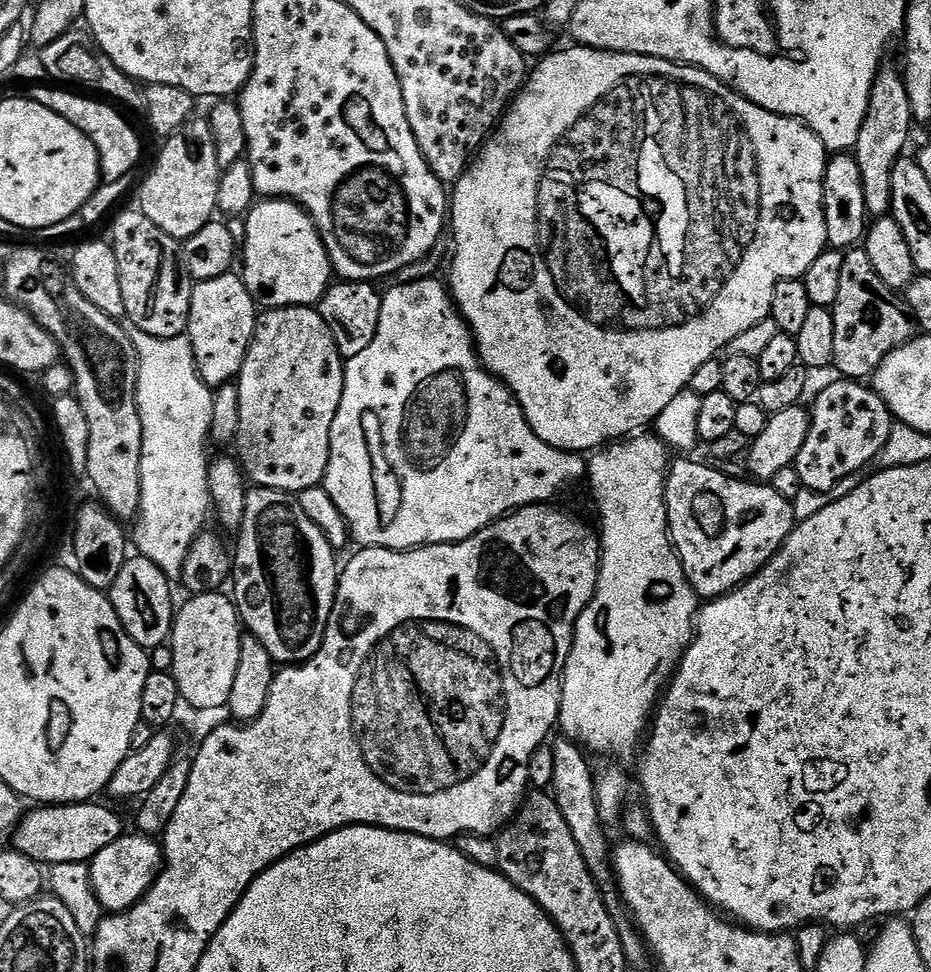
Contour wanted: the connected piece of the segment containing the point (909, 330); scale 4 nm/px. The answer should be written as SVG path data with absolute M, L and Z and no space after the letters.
M863 247L844 252L838 298L832 303L834 318L834 358L832 368L841 377L864 382L882 366L888 354L913 339L914 321L898 299L897 293L878 278Z

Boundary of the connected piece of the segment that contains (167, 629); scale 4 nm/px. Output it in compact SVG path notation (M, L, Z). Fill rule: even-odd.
M139 554L129 555L124 561L118 578L114 578L110 589L110 599L126 634L139 648L153 650L169 643L174 619L174 604L172 608L173 581L168 579L150 558Z

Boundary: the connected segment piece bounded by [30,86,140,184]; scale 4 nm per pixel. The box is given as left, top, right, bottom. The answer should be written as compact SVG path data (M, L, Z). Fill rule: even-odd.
M64 86L52 87L56 88L34 89L30 92L31 99L54 110L54 114L66 118L66 122L78 126L78 130L82 130L82 134L86 134L86 138L94 142L100 159L100 174L103 183L118 182L118 178L132 176L135 173L136 163L140 160L140 136L128 125L127 118L119 112L121 109L103 99L93 98L91 95L81 94L79 91L69 90Z

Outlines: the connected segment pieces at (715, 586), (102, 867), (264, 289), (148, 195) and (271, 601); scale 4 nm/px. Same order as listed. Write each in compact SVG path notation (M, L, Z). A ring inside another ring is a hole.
M680 458L677 464L675 461L668 469L668 483L664 490L664 501L668 507L668 530L672 546L684 568L684 577L696 591L697 597L709 601L717 596L728 595L740 584L745 584L753 574L761 572L796 527L798 515L792 509L791 502L767 483L753 482L751 479L735 480L719 472L716 469L719 467L711 463L699 464L696 460L688 459L692 458Z
M125 834L120 836L117 842L112 842L105 849L100 850L94 859L89 863L91 870L91 884L95 891L95 896L98 898L100 905L105 908L105 911L110 914L124 912L137 904L145 893L152 888L152 884L156 881L163 869L163 847L156 841L152 840L144 834Z
M264 198L244 220L242 279L265 309L316 306L333 283L332 262L326 246L307 212L292 200Z
M193 118L173 136L163 141L164 149L156 156L156 165L152 173L144 180L140 188L139 211L166 230L175 240L190 239L202 226L206 226L217 215L218 186L220 185L221 166L218 162L218 150L214 134L207 119Z
M253 487L247 493L245 517L242 518L241 528L238 531L236 540L236 552L232 556L231 579L234 583L231 585L230 592L234 597L237 612L240 613L241 625L246 629L247 635L258 638L258 642L266 648L266 654L270 654L270 658L280 666L295 666L297 664L305 664L311 656L322 646L324 635L326 634L326 626L330 622L330 614L332 607L336 601L336 585L338 583L338 564L336 568L337 553L332 547L332 543L326 538L326 534L322 534L322 530L318 530L318 526L314 526L314 522L310 522L310 518L306 518L306 514L302 510L299 499L295 495L279 492L278 490L270 490L269 488Z

